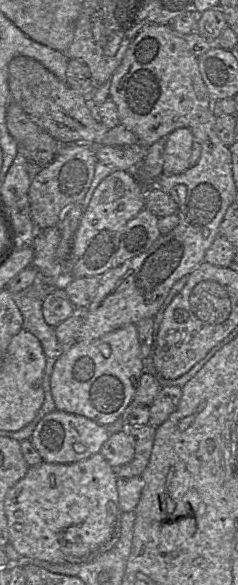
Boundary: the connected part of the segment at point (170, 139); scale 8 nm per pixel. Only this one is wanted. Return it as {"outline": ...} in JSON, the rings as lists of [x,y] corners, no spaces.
{"outline":[[[182,127],[172,131],[165,139],[163,173],[176,175],[190,166],[194,136],[190,128]]]}

